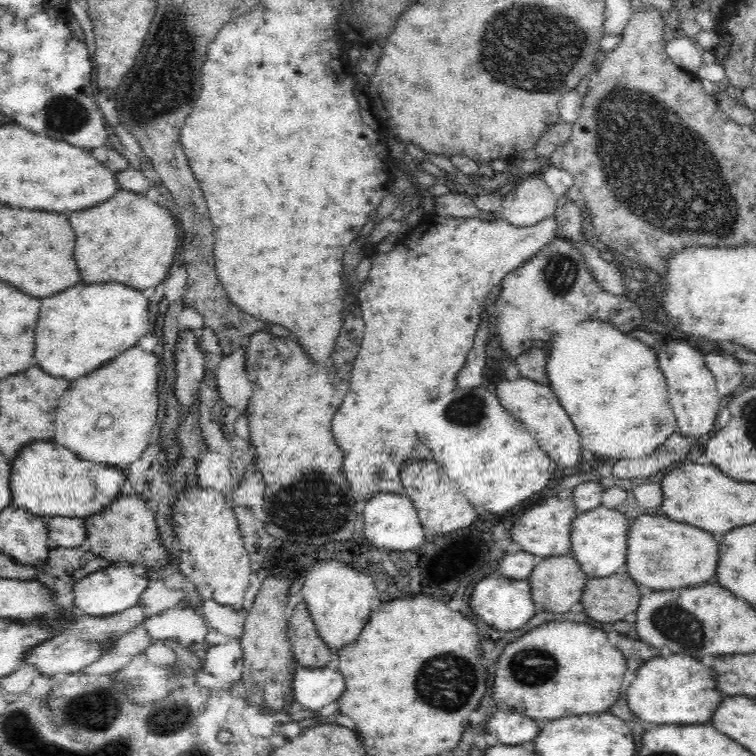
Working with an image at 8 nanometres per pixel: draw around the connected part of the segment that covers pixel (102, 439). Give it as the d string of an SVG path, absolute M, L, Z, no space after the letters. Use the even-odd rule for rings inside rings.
M140 346L120 354L116 358L101 366L96 372L90 372L70 384L64 396L58 400L56 408L56 442L70 452L74 452L80 460L93 460L114 468L124 468L141 457L149 444L150 434L156 424L161 401L158 390L158 362L159 356L154 353L145 353ZM102 416L110 416L112 422L108 428L98 428L98 420Z

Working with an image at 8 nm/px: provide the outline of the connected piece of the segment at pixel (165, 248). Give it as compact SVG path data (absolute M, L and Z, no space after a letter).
M119 190L110 197L110 200L88 208L74 212L70 216L72 228L76 232L76 262L78 270L84 282L118 282L124 283L131 288L146 290L146 293L156 289L165 282L168 271L172 266L174 254L178 248L178 230L176 230L174 218L170 209L160 206L144 197L144 194L132 191Z

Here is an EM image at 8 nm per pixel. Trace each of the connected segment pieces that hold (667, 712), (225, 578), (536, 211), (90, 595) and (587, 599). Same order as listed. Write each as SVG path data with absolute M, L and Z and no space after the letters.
M666 653L648 659L636 671L636 680L626 690L628 706L635 716L652 724L704 724L718 708L722 694L716 690L714 672L693 656Z
M190 485L188 491L181 491L172 502L171 523L175 540L180 544L181 555L178 557L179 571L194 583L201 600L215 600L216 602L232 606L234 610L242 610L244 595L250 586L251 560L239 531L239 524L232 507L228 509L226 497L221 491L202 487L202 485Z
M540 175L524 176L505 195L501 217L516 226L532 226L553 216L557 199Z
M111 564L108 568L92 572L81 578L74 586L75 609L78 613L105 617L121 613L139 603L142 593L148 585L148 578L134 573L128 564Z
M625 568L602 578L588 578L580 602L583 610L594 620L600 622L620 622L623 624L625 615L636 613L640 600L639 584L628 574Z

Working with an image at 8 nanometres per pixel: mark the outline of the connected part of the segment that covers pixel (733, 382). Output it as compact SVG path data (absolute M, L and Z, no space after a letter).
M706 354L707 368L712 372L717 384L717 391L722 398L730 398L734 390L738 390L738 386L744 380L742 374L742 362L728 358L728 356L718 356L718 354Z

